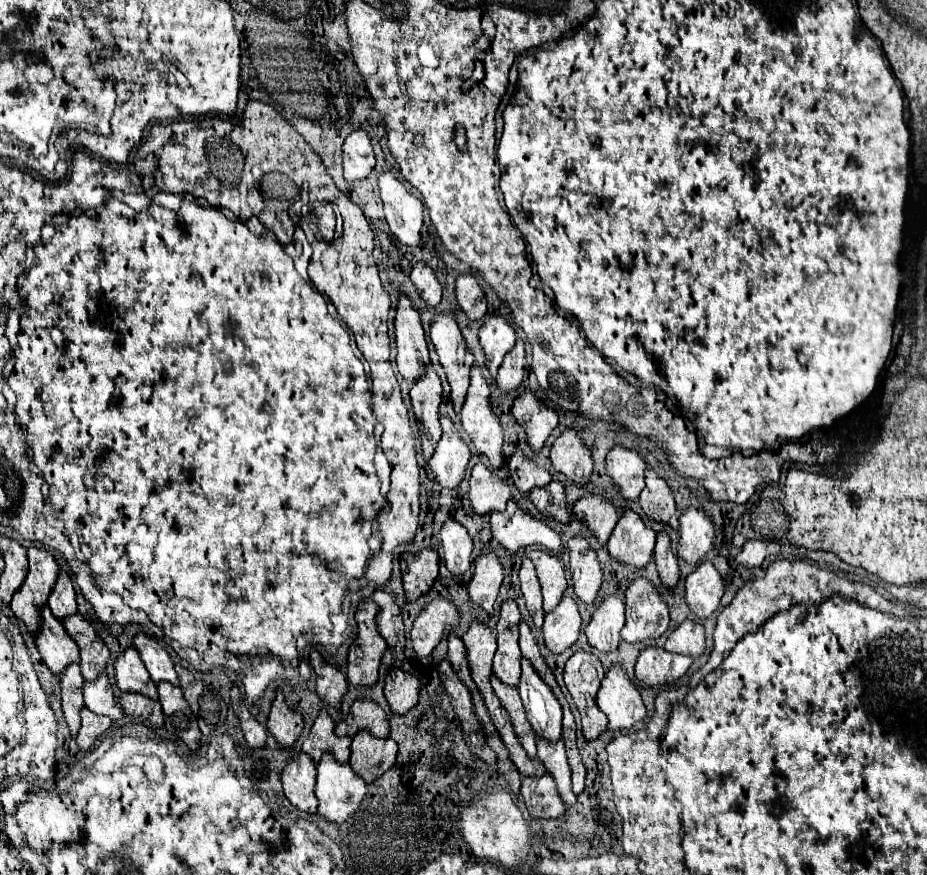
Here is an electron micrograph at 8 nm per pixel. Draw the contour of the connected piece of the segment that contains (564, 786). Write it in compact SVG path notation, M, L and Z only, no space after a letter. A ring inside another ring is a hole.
M538 737L538 757L546 765L546 771L556 779L556 787L560 791L560 797L564 799L566 805L576 803L576 795L570 789L570 765L566 759L566 747L564 739L550 741L544 737Z

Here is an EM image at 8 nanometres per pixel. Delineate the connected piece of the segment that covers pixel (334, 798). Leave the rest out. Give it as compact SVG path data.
M326 751L318 763L318 813L332 823L342 823L358 809L364 795L366 783L354 773L350 761L340 763L330 751Z

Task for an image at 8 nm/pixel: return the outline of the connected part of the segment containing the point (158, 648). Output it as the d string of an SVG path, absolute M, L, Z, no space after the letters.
M138 633L134 637L134 647L138 649L154 683L168 681L172 685L178 685L178 675L174 671L174 663L170 659L170 655L166 653L166 649L156 639L148 637L146 633Z

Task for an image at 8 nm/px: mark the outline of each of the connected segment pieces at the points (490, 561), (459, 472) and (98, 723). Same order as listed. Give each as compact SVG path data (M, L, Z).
M488 549L474 559L474 575L468 583L470 601L480 605L484 611L492 613L492 605L496 601L498 589L504 579L504 565L500 563L498 555Z
M442 415L440 423L442 423L444 433L428 465L442 487L454 489L464 477L466 465L470 461L470 447L462 439L460 431L454 429L454 421L450 417Z
M82 707L80 717L82 717L82 727L76 735L76 741L78 741L80 749L90 749L92 743L110 727L112 721L108 717L98 717L96 713L88 711L86 707Z

